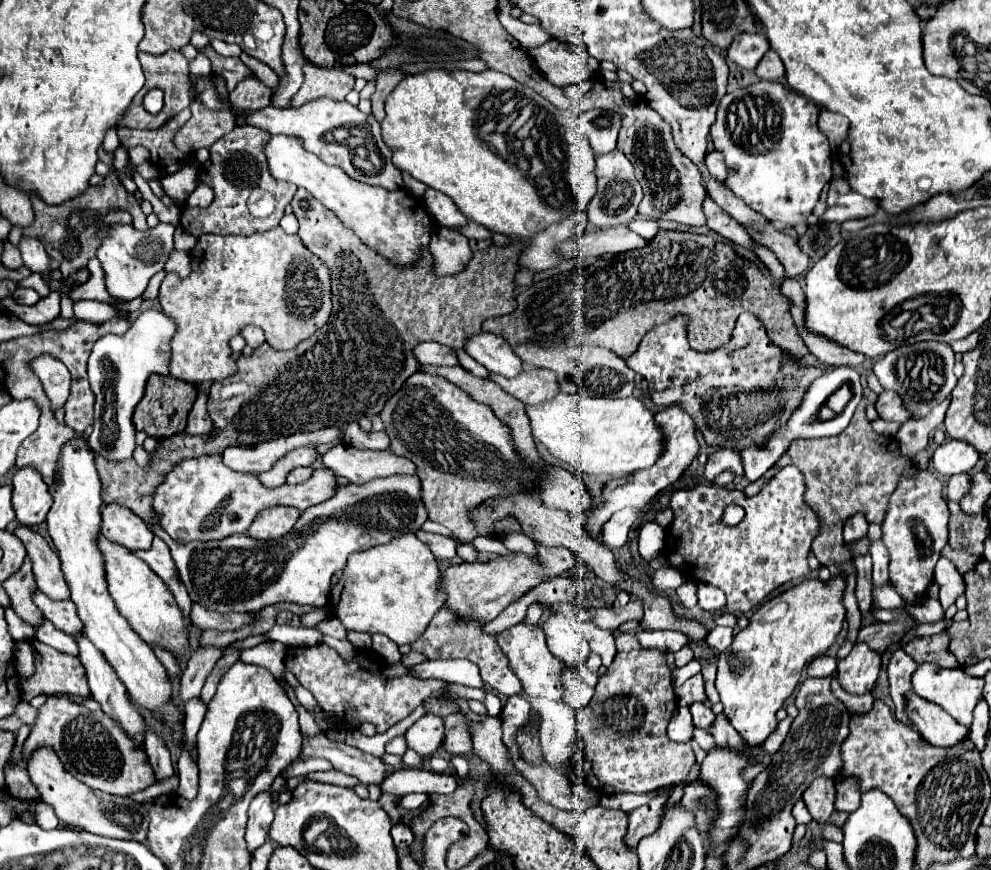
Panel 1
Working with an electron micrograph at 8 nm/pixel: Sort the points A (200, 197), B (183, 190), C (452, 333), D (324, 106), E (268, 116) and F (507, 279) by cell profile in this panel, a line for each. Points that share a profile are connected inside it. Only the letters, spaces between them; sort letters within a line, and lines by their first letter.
A
B
C F
D E

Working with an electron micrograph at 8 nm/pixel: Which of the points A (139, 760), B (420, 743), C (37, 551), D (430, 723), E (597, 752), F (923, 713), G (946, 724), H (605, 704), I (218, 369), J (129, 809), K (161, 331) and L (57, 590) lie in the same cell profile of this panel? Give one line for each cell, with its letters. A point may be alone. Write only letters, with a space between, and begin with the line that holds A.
A
B D
C L
E H
F G
I
J
K

